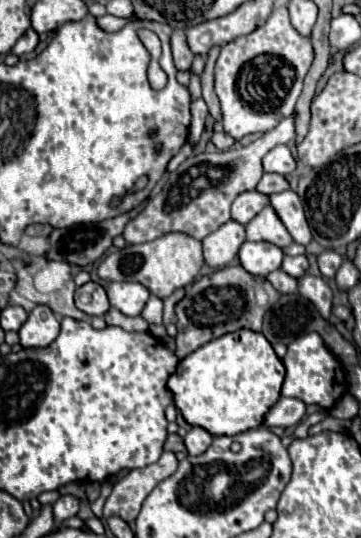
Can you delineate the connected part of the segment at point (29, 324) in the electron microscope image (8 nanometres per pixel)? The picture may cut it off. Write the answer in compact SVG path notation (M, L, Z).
M37 304L19 330L23 348L45 348L57 338L57 334L59 320L55 318L55 312L45 304Z

